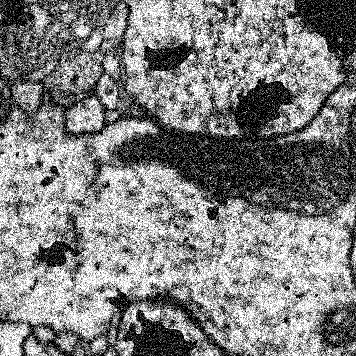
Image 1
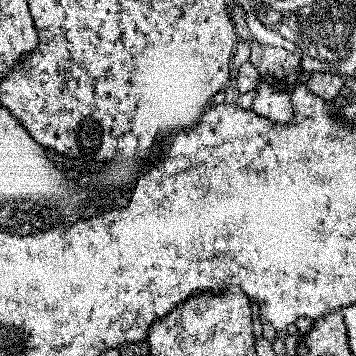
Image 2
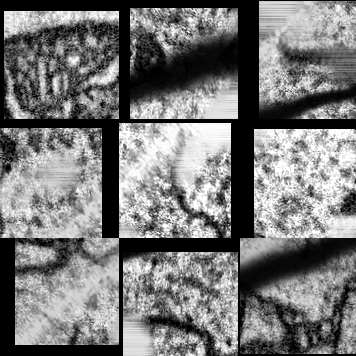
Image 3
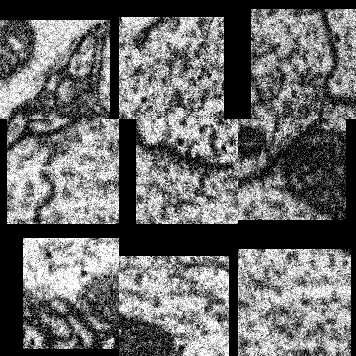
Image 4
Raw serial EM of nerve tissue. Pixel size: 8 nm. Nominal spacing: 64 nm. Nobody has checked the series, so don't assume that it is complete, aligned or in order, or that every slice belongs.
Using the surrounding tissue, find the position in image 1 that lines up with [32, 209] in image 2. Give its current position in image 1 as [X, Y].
[309, 192]

